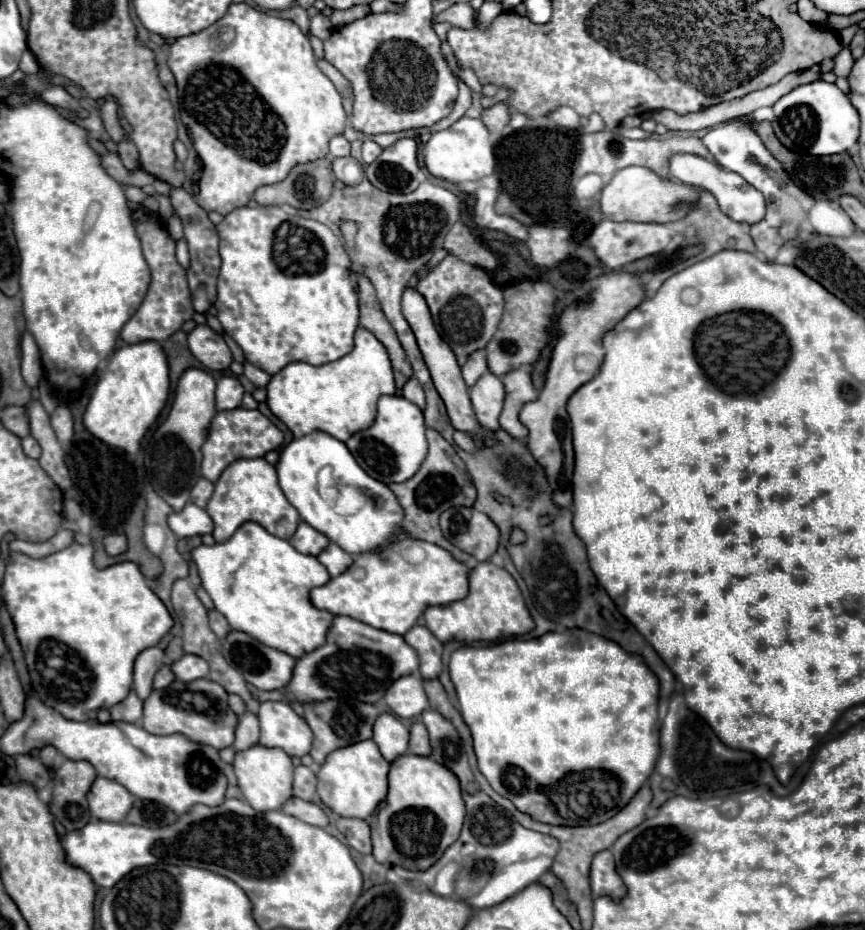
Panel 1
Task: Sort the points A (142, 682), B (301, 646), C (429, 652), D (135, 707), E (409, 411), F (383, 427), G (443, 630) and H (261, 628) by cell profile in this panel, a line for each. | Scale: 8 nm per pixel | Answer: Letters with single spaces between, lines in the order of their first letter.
A
B H
C
D
E F
G

